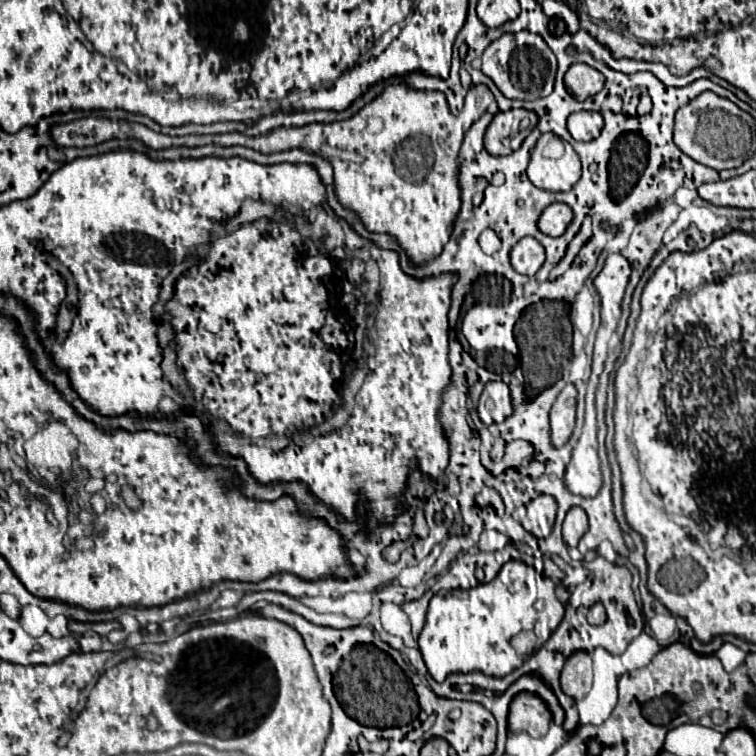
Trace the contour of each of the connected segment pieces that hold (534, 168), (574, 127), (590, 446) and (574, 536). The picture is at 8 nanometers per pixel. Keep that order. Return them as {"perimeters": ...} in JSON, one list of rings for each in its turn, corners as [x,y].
{"perimeters":[[[[543,133],[539,137],[531,153],[527,175],[533,185],[545,191],[569,191],[581,179],[581,161],[569,143],[565,143],[565,153],[561,159],[543,157],[543,149],[553,137],[553,133]]],[[[577,111],[569,115],[567,129],[575,141],[591,141],[599,137],[603,129],[603,117],[601,113],[595,113],[595,111]]],[[[587,393],[585,427],[577,447],[573,449],[573,457],[565,473],[565,483],[571,493],[583,497],[595,497],[603,487],[601,461],[597,453],[597,411],[593,393]]],[[[571,507],[563,521],[563,541],[569,547],[577,547],[587,527],[589,527],[589,519],[585,517],[585,511],[581,507]]]]}

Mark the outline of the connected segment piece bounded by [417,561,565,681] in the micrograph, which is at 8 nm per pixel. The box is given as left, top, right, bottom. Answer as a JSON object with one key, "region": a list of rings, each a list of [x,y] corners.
{"region":[[[517,561],[503,565],[491,583],[479,583],[469,591],[439,591],[433,595],[427,609],[427,621],[417,643],[435,681],[443,681],[451,673],[469,671],[503,677],[521,665],[521,657],[509,643],[515,633],[533,631],[537,635],[537,647],[541,647],[561,623],[565,605],[557,599],[556,584],[542,573],[537,573],[535,581],[535,569],[529,567],[533,587],[527,587],[525,583],[525,593],[517,593],[513,565],[517,565]]]}

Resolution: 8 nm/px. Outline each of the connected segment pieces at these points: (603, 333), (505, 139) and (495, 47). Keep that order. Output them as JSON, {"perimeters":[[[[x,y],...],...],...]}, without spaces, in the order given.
{"perimeters":[[[[609,255],[603,271],[597,275],[593,283],[605,283],[603,307],[601,307],[601,327],[597,331],[595,351],[593,351],[593,373],[599,375],[603,363],[607,359],[607,339],[617,331],[621,317],[621,301],[625,295],[625,287],[629,283],[631,267],[623,255]]],[[[511,109],[507,113],[495,115],[485,133],[485,149],[491,155],[509,155],[511,153],[511,133],[515,131],[515,125],[519,125],[521,119],[525,117],[531,119],[531,127],[535,127],[539,121],[537,113],[527,111],[527,109]]],[[[519,31],[519,33],[505,33],[495,39],[481,57],[483,65],[481,71],[499,87],[499,91],[507,99],[523,99],[533,101],[539,97],[547,97],[553,91],[555,73],[557,73],[557,57],[543,41],[541,35]]]]}

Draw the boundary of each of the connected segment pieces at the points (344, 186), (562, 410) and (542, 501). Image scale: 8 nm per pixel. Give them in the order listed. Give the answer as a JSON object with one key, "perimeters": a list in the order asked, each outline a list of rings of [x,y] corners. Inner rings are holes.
{"perimeters":[[[[399,83],[385,87],[351,119],[333,123],[309,123],[303,127],[277,127],[259,137],[247,137],[237,131],[221,135],[169,137],[155,133],[141,123],[129,125],[129,121],[113,121],[93,115],[69,123],[55,123],[51,125],[49,135],[59,147],[89,147],[111,137],[137,137],[153,149],[175,145],[195,147],[205,143],[245,145],[261,153],[287,151],[293,147],[309,149],[329,159],[329,163],[333,165],[335,191],[341,205],[357,211],[369,231],[395,235],[415,263],[425,263],[427,259],[439,255],[449,241],[451,223],[455,221],[461,207],[457,185],[457,153],[461,139],[463,133],[487,111],[491,101],[495,101],[495,98],[485,85],[471,87],[465,97],[463,111],[451,115],[447,99],[441,91],[419,91],[405,83]],[[371,117],[379,117],[383,121],[383,129],[379,133],[367,131],[367,119]]],[[[567,383],[551,409],[551,441],[555,447],[567,443],[573,433],[575,407],[577,407],[577,387],[575,383]]],[[[539,495],[527,505],[527,517],[523,527],[535,537],[547,537],[553,529],[553,521],[557,515],[557,501],[551,495]]]]}

